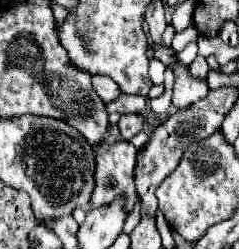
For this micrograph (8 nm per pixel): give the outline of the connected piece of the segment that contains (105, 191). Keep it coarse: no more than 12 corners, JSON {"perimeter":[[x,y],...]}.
{"perimeter":[[130,142],[94,146],[90,208],[124,198],[130,214],[138,202]]}

